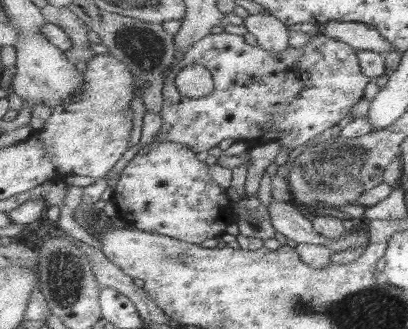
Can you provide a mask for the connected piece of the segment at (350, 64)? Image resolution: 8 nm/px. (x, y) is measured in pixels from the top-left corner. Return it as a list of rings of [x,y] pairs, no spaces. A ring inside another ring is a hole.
[[[318,32],[311,35],[311,40],[305,46],[288,46],[278,56],[258,43],[246,43],[242,35],[210,33],[195,43],[168,71],[163,87],[162,127],[152,142],[183,143],[198,153],[218,147],[218,143],[224,139],[242,140],[250,150],[272,141],[279,143],[279,149],[306,147],[316,144],[320,136],[350,115],[352,107],[364,99],[364,89],[368,83],[370,79],[359,64],[357,49],[340,39],[326,37]],[[189,65],[202,65],[213,73],[215,90],[210,95],[202,98],[184,98],[180,95],[176,87],[176,75]]]

